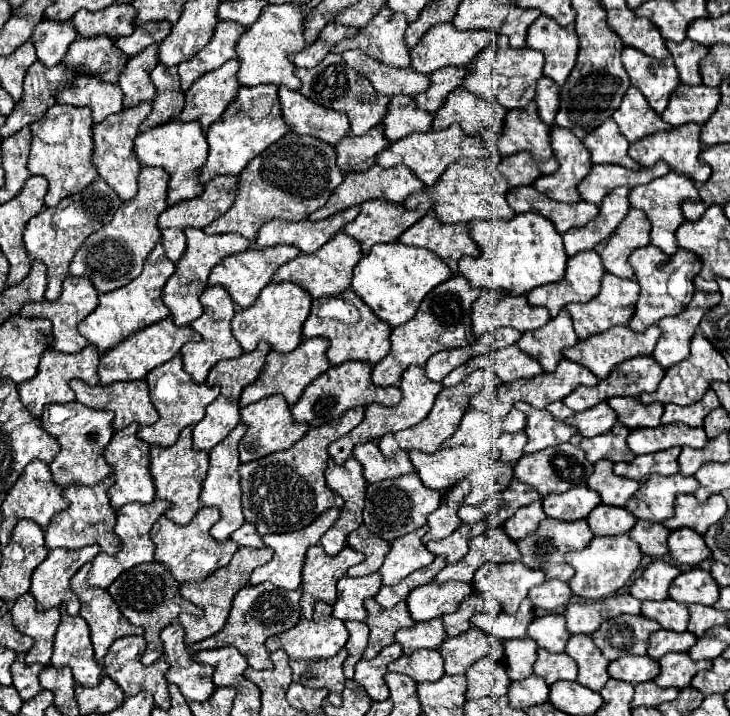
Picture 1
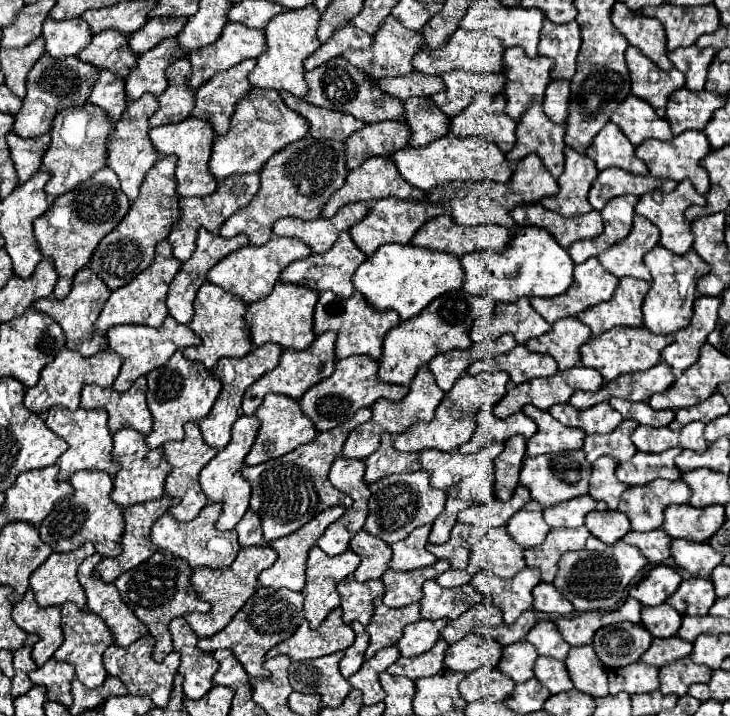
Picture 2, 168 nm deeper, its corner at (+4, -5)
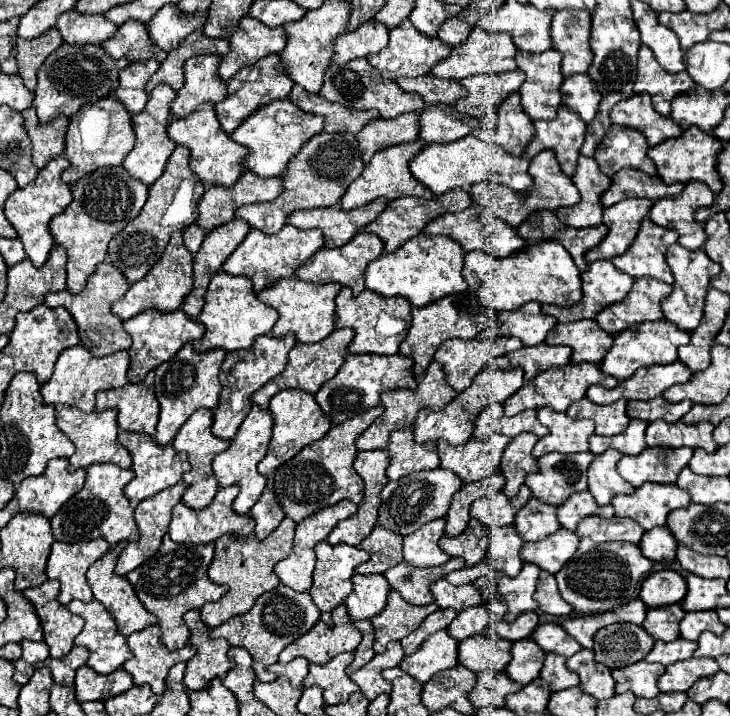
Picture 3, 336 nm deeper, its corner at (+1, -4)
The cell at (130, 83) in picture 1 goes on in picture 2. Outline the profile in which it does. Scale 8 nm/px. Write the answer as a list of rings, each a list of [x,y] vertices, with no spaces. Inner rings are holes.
[[[175,37],[165,39],[157,47],[139,55],[137,67],[125,79],[127,99],[137,101],[143,93],[153,93],[155,97],[159,97],[167,87],[167,79],[165,79],[167,65],[171,65],[181,57],[183,51],[177,47]]]

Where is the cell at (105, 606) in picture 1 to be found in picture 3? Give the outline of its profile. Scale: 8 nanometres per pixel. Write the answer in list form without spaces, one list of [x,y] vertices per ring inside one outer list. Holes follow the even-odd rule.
[[[120,542],[116,546],[110,548],[108,554],[104,554],[98,562],[94,562],[88,570],[88,584],[92,586],[92,592],[94,592],[94,600],[98,600],[100,604],[104,604],[104,608],[110,612],[110,616],[116,620],[118,624],[118,632],[122,636],[130,636],[142,628],[146,628],[148,624],[156,624],[156,616],[150,614],[142,602],[136,598],[136,592],[132,590],[132,584],[124,578],[124,576],[118,576],[114,574],[114,566],[116,566],[116,560],[120,556],[120,552],[126,548],[128,542]]]

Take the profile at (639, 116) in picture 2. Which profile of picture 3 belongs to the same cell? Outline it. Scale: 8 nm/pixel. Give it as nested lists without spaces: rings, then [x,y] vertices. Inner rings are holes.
[[[632,94],[630,98],[618,102],[610,114],[614,124],[636,128],[644,132],[650,146],[656,146],[668,138],[682,134],[682,128],[668,116],[658,114],[652,108],[648,94]]]

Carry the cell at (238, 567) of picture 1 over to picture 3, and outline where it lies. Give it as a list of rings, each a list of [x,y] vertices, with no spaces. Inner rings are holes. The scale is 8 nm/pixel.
[[[284,518],[284,522],[280,522],[280,526],[264,540],[258,540],[254,534],[248,534],[244,538],[228,534],[216,540],[216,554],[208,568],[208,576],[216,584],[226,584],[228,592],[218,602],[202,606],[202,620],[208,628],[216,628],[224,624],[228,618],[248,612],[260,594],[280,584],[280,580],[274,574],[274,566],[290,554],[294,530],[296,524],[292,522],[292,518]]]

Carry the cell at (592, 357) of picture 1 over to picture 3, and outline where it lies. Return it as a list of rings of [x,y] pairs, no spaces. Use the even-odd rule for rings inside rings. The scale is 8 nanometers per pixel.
[[[668,320],[644,322],[638,324],[636,328],[628,328],[624,332],[620,332],[614,338],[614,346],[604,356],[600,368],[604,374],[614,376],[616,380],[626,380],[628,376],[632,376],[642,366],[674,362],[678,358],[678,346],[688,344],[688,342],[690,342],[690,332],[680,330],[678,326],[672,326],[672,322],[668,322]]]

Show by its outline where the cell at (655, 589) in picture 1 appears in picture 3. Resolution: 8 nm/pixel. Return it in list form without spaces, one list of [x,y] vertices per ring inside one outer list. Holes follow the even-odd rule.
[[[660,570],[650,574],[642,582],[640,598],[644,604],[652,606],[668,606],[668,604],[678,604],[684,600],[686,594],[686,580],[674,572],[674,570]]]

